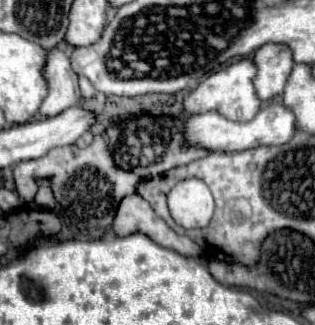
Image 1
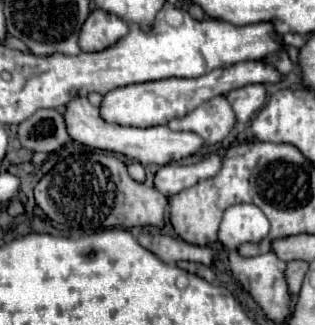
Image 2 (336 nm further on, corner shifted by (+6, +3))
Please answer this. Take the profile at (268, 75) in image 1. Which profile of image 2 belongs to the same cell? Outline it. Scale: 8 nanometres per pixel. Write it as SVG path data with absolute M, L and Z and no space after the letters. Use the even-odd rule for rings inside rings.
M263 84L243 86L237 90L231 90L227 94L227 100L233 106L237 122L249 122L251 116L265 104L265 88Z

